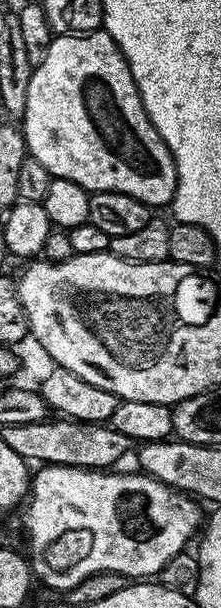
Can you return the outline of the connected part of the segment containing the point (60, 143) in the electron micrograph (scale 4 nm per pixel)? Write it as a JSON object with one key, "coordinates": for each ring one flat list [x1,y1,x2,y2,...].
{"coordinates":[[104,29,91,31,87,35,58,35,51,41,43,61,32,68,30,83,27,85,23,132,28,154,37,159,39,165,43,165,43,169,47,169,54,179,75,181,75,185,85,188,90,193,94,191,127,193,127,197,135,197,135,201,143,201,150,209,157,209,164,203,165,206,172,204,173,195,177,192,177,163,173,160,173,153,169,146,163,141,163,137,149,119,149,114,143,105,141,94,135,85,135,77,131,73,128,61,125,60,125,55,117,48,117,42]]}

